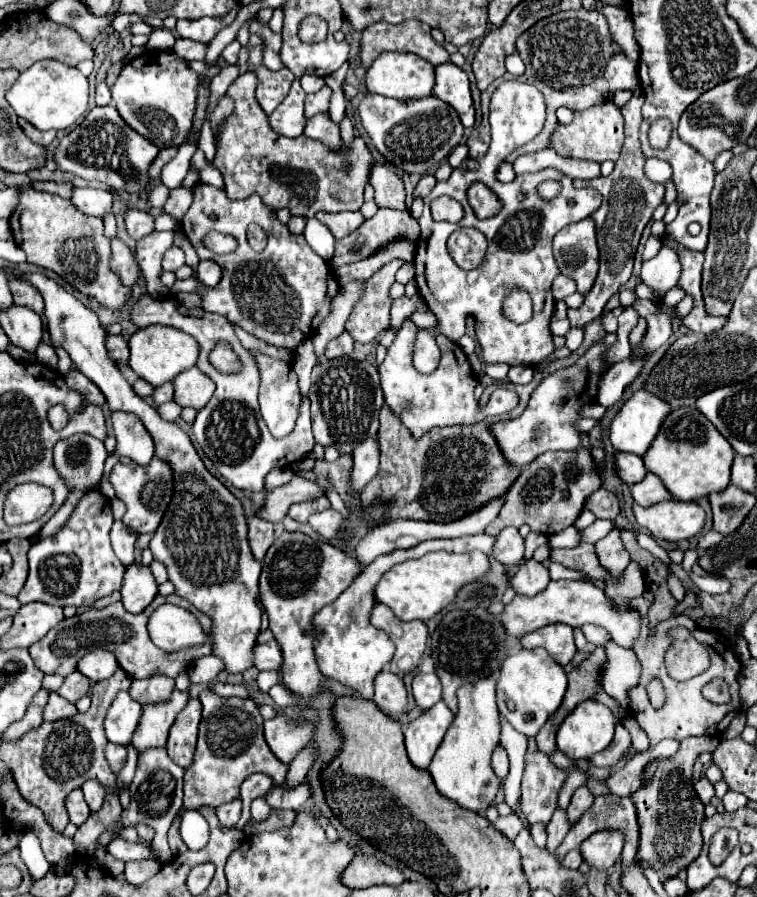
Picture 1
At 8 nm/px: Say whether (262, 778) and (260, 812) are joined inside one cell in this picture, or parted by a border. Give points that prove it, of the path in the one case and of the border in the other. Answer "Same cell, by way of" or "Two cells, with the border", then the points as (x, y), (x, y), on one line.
Two cells, with the border (252, 821), (250, 811), (251, 800), (254, 800), (255, 798), (265, 798)

